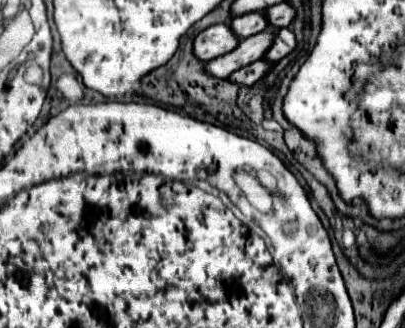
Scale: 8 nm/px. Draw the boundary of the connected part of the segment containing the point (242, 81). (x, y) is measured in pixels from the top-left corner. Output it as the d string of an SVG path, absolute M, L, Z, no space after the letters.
M259 59L259 61L253 61L253 63L247 65L247 67L237 69L237 71L229 77L229 81L239 83L239 85L253 85L253 83L257 83L259 79L263 79L271 69L273 69L273 63L269 63L267 59Z

